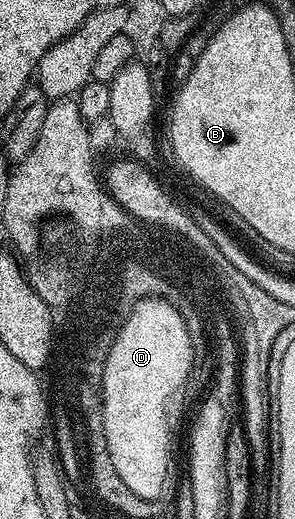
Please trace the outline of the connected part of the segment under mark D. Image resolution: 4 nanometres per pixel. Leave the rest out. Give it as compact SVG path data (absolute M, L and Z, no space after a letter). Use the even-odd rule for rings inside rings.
M160 298L140 299L126 312L127 320L123 328L114 332L114 339L104 361L101 410L103 412L103 432L113 457L113 465L121 481L142 499L157 499L164 493L167 470L171 467L171 435L167 432L167 402L175 395L175 390L191 375L190 341L186 323L181 313L171 303Z

